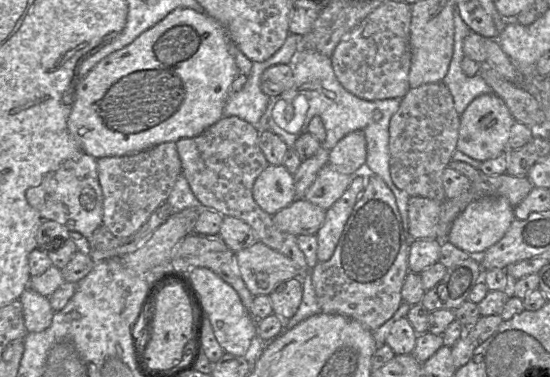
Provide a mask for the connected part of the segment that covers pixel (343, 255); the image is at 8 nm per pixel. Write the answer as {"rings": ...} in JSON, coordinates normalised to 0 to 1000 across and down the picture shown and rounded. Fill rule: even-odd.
{"rings":[[[665,462],[664,499],[627,594],[605,676],[591,695],[576,695],[562,719],[580,822],[644,846],[671,875],[685,873],[716,836],[733,801],[729,767],[742,721],[740,629],[718,520],[691,467]]]}

